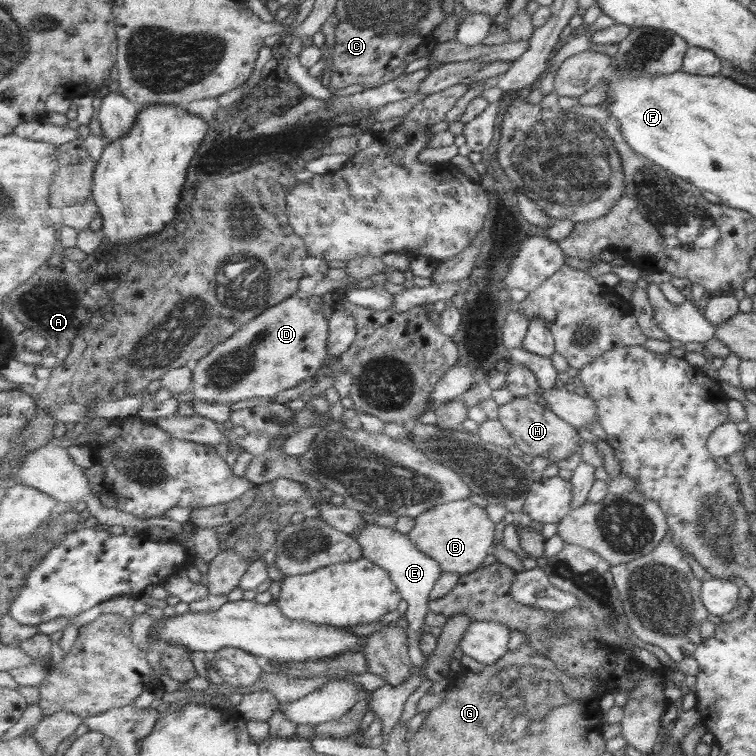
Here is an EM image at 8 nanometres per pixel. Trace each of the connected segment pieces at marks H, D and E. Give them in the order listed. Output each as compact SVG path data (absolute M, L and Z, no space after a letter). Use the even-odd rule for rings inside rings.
M519 397L500 406L500 421L515 440L514 450L520 454L543 456L549 463L569 458L573 452L581 452L583 440L570 424L555 416L547 407L539 405L531 397Z
M293 295L281 304L267 307L265 311L251 320L243 323L235 334L223 341L210 354L196 361L193 371L193 393L200 399L215 404L235 404L249 398L273 398L287 388L295 388L299 382L317 376L323 364L326 364L330 348L330 319L325 318L322 297L298 298Z
M365 523L359 529L359 533L356 534L355 538L359 545L362 546L364 558L373 561L374 564L381 566L381 568L390 573L398 592L402 594L402 598L407 602L408 609L404 619L408 624L409 658L411 658L414 667L421 667L425 656L419 648L420 638L422 637L419 630L425 624L425 616L430 613L430 596L443 572L441 566L436 560L432 560L427 554L417 548L408 535L397 532L395 527L387 528L376 523Z

